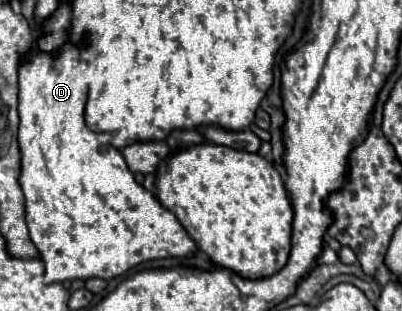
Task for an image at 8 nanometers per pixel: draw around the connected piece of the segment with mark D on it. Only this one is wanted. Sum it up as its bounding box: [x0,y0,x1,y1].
[18,30,196,284]

